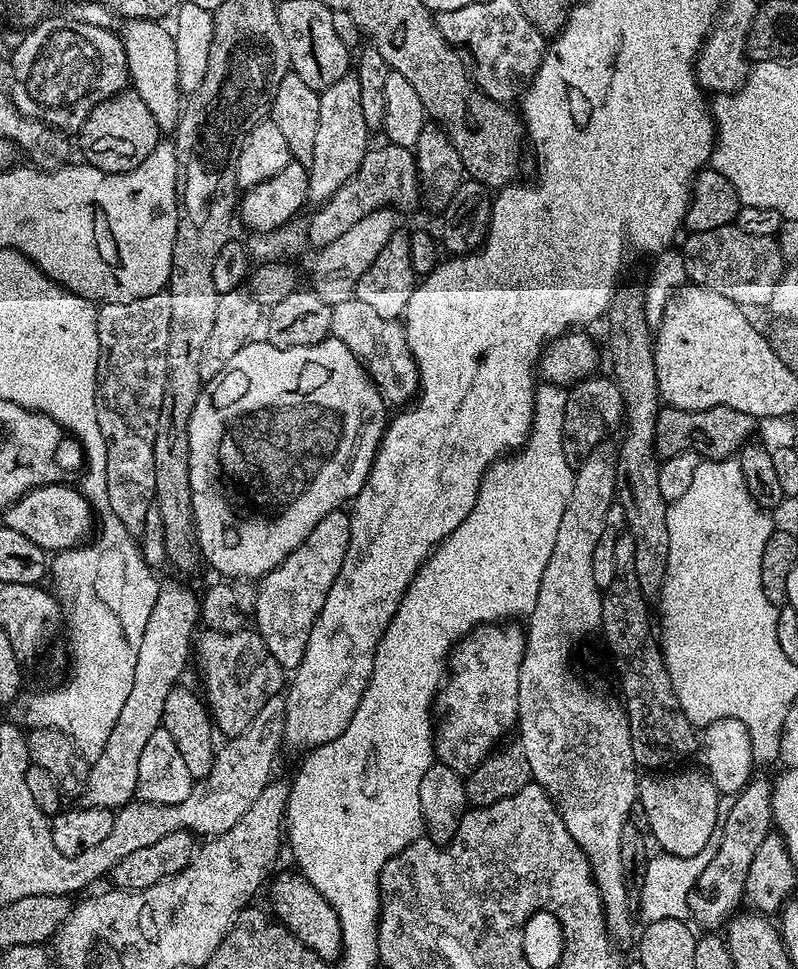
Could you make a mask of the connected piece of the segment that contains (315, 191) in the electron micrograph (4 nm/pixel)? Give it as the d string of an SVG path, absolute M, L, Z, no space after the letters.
M346 75L338 82L334 82L334 86L320 92L318 131L314 137L314 158L306 166L308 170L308 199L313 205L325 204L354 175L358 166L362 166L364 155L370 150L368 135L370 135L368 116L362 110L362 90L360 81L355 75Z

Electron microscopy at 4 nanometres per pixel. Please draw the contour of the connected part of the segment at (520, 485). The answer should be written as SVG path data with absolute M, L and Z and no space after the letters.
M547 382L537 383L534 394L534 418L528 440L523 448L507 458L501 458L489 468L482 478L478 498L474 502L474 510L466 514L466 522L454 530L445 540L439 544L436 551L428 557L425 564L420 567L418 574L410 582L390 626L382 634L380 645L374 658L374 670L370 674L370 682L362 694L362 702L358 702L358 710L354 710L354 718L350 718L350 726L334 738L334 742L319 744L311 749L308 756L300 764L296 777L291 777L290 798L288 799L288 811L286 813L286 840L292 843L292 852L300 863L299 871L303 879L313 884L325 900L332 905L336 916L356 916L356 920L364 920L364 916L372 916L372 908L380 908L380 872L386 866L390 858L394 858L406 846L410 846L416 840L425 835L424 815L422 814L422 802L418 802L418 785L422 782L422 774L430 770L434 762L434 701L437 692L442 687L442 681L446 676L446 661L452 654L459 640L464 639L468 633L479 628L482 624L494 624L508 622L513 618L527 617L538 598L538 586L542 586L542 574L546 571L546 562L550 562L550 553L554 550L554 538L558 538L558 526L562 523L562 514L566 510L566 502L570 498L573 465L568 465L568 456L564 453L566 441L564 438L564 411L566 410L566 398L568 392L563 387Z

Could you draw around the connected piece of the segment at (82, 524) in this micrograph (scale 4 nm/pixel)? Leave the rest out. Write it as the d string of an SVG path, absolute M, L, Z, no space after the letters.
M61 482L44 484L41 488L30 490L3 509L3 527L30 538L30 542L42 546L49 554L80 547L93 535L94 509L84 495L68 487L70 486L67 483Z

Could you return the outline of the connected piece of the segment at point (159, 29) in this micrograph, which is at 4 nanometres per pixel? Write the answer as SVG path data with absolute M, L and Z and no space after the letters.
M124 20L122 26L124 29L119 29L118 35L126 50L131 91L146 102L158 127L162 130L175 129L182 111L182 93L178 86L178 50L174 50L171 31L154 20Z

